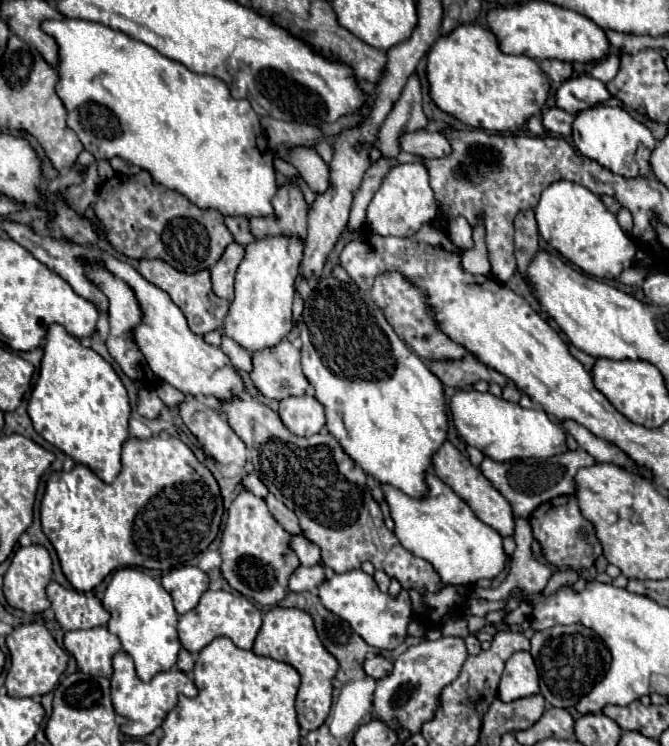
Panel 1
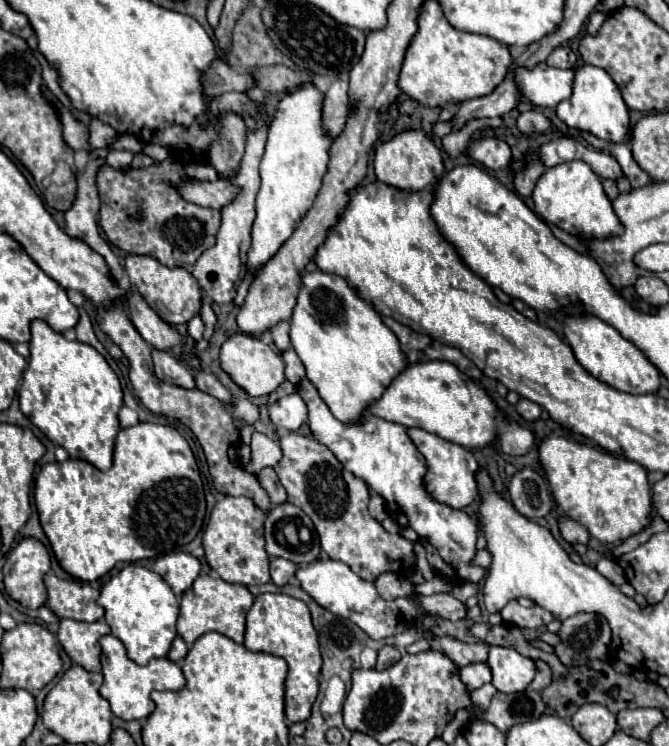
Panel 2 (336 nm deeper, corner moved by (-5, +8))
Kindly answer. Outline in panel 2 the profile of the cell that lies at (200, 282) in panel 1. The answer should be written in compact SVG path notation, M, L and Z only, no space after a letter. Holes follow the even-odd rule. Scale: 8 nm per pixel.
M129 254L125 258L125 270L131 286L145 298L145 302L159 314L167 324L185 324L201 310L201 288L197 280L185 268L167 268L151 256Z

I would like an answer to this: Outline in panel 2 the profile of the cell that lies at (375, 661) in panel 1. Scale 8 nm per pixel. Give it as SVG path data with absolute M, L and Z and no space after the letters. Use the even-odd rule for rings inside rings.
M383 646L381 650L379 650L379 658L377 658L377 670L385 670L385 668L389 668L389 666L393 666L397 660L401 658L401 652L397 650L397 648L393 648L393 646Z

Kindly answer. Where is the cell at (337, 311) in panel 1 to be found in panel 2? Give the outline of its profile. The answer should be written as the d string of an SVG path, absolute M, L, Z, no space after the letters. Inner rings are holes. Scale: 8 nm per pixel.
M321 270L301 274L301 290L293 308L289 338L293 350L307 370L307 378L317 386L321 398L341 422L355 422L361 418L361 414L367 414L365 402L369 402L369 398L381 398L385 386L389 386L393 380L393 374L397 374L401 366L407 366L397 336L381 322L381 316L375 312L375 308L369 302L361 300L343 278L325 274Z

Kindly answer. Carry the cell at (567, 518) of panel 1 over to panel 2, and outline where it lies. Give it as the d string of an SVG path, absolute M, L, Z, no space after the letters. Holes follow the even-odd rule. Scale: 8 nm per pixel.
M567 516L559 518L559 530L561 530L561 536L569 544L587 544L589 542L589 532L579 522L575 522Z

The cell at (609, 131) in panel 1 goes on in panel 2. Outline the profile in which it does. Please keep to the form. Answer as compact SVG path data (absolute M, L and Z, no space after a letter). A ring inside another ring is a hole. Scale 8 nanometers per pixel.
M585 64L575 68L573 78L573 94L557 104L557 116L569 126L577 130L585 130L595 134L597 138L609 142L625 142L629 132L629 110L617 90L617 84L609 78L609 74L597 66Z

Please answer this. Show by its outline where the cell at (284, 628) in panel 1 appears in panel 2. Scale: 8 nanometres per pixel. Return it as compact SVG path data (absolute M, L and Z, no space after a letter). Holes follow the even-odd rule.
M259 594L247 612L243 646L251 652L281 656L287 662L289 672L285 680L285 716L289 722L307 720L319 692L321 654L317 632L311 624L311 614L305 602L287 594Z

